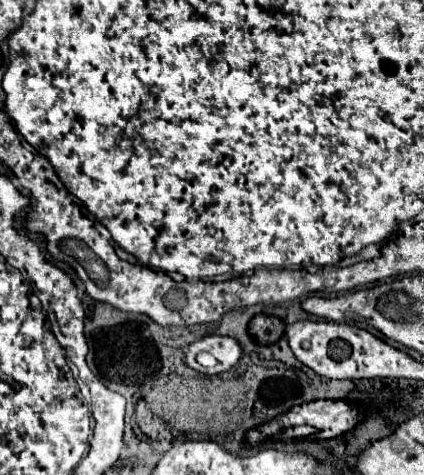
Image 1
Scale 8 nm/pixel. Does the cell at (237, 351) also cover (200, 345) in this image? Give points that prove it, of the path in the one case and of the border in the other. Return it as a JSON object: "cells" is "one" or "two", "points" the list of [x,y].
{"cells":"one","points":[[233,352]]}

